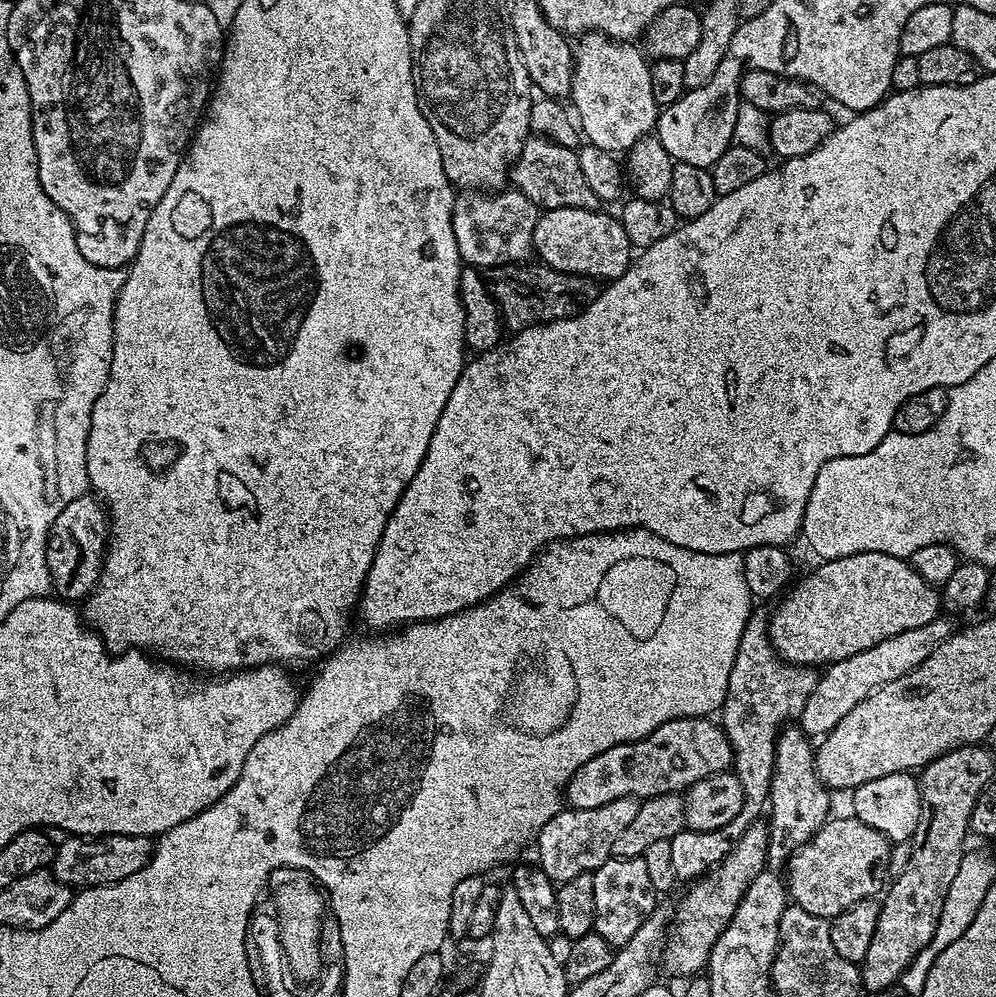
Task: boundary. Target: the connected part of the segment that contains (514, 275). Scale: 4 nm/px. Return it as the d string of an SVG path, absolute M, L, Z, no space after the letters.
M543 262L503 264L498 268L483 269L484 281L496 299L503 323L512 330L532 328L535 324L549 324L567 316L576 316L598 295L597 281L587 276L559 272Z

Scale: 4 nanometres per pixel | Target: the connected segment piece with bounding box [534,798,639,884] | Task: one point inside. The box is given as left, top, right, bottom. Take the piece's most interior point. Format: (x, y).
(574, 838)

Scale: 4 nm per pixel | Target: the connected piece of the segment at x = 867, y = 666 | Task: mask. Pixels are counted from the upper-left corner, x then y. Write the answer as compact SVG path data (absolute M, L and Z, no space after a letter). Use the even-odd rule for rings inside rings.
M941 614L936 617L934 622L926 622L926 626L914 626L914 630L902 630L902 634L894 634L894 638L882 638L878 646L870 646L870 650L862 650L862 654L850 654L850 658L839 660L833 664L827 665L820 672L820 681L818 686L814 686L814 694L806 698L806 706L802 714L798 717L798 726L804 731L808 738L823 738L827 736L862 698L874 694L886 682L894 682L894 678L902 678L902 674L910 674L938 646L942 646L957 631L958 624L955 619ZM948 619L948 620L947 620Z

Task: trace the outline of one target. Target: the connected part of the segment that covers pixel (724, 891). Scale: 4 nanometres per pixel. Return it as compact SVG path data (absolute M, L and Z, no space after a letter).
M757 822L755 824L752 824L748 829L746 830L746 834L739 840L739 842L736 843L734 846L734 850L730 850L730 854L720 865L713 871L710 875L706 876L705 878L702 878L698 880L696 883L693 883L691 885L692 888L689 890L688 894L685 896L684 901L681 902L680 905L677 906L676 912L674 908L674 915L671 917L670 920L670 927L668 930L667 937L664 941L664 950L662 953L662 968L664 971L664 968L666 971L669 972L672 976L684 976L683 978L692 978L695 977L697 974L703 973L705 969L708 967L708 959L710 958L710 950L714 946L714 942L718 940L720 935L722 934L722 930L725 926L730 922L730 918L734 914L734 910L738 906L738 902L742 898L742 894L746 890L746 886L754 879L755 876L758 875L759 872L765 871L766 868L766 861L768 859L768 826L767 823L764 822Z

